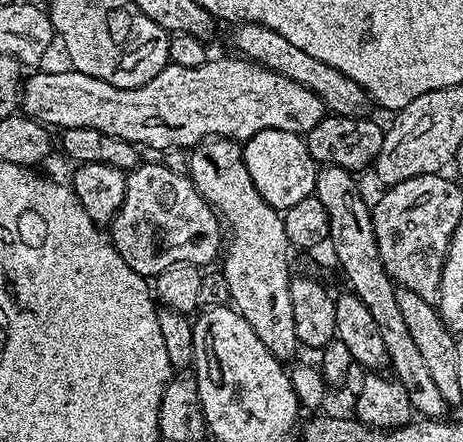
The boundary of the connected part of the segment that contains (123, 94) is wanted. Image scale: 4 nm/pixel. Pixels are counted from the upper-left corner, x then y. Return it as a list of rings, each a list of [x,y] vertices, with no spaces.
[[[240,56],[235,57],[221,57],[218,61],[209,59],[204,65],[183,67],[177,66],[172,63],[165,66],[163,71],[159,71],[159,75],[155,75],[155,79],[151,79],[147,83],[143,83],[139,87],[115,87],[111,83],[107,83],[103,79],[95,79],[91,75],[83,75],[77,72],[76,69],[69,69],[62,74],[47,74],[42,71],[33,71],[33,73],[24,78],[21,86],[20,94],[20,112],[32,120],[37,121],[39,124],[46,127],[54,127],[58,130],[70,129],[71,127],[87,127],[88,129],[94,129],[95,131],[103,131],[107,135],[115,135],[116,137],[122,137],[131,142],[132,145],[138,147],[144,147],[144,145],[150,145],[153,149],[185,149],[188,150],[194,145],[199,145],[203,141],[208,141],[214,137],[227,137],[230,141],[236,141],[238,143],[244,143],[249,138],[259,135],[259,131],[267,131],[268,129],[274,129],[275,131],[291,131],[292,133],[307,134],[311,131],[311,127],[315,127],[315,123],[319,123],[326,115],[327,110],[325,105],[321,102],[319,95],[315,91],[308,90],[307,87],[303,87],[300,83],[295,83],[292,79],[284,78],[283,75],[277,74],[273,70],[269,70],[262,65],[258,65],[251,60],[242,59]]]

